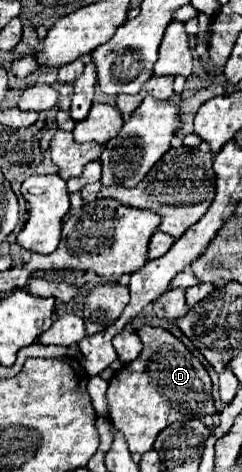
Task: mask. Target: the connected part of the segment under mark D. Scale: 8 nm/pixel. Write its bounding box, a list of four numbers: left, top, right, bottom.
[107,326,215,454]

